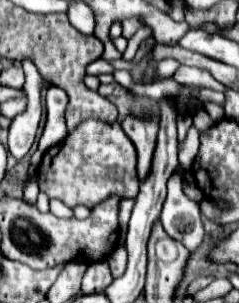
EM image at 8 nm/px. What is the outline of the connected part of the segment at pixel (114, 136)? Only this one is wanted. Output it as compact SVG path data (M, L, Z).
M89 118L83 120L73 132L69 132L69 136L61 144L49 148L43 154L35 180L39 184L39 190L49 198L57 198L71 208L79 204L95 208L99 202L107 200L113 194L123 198L135 198L139 194L135 166L135 146L131 146L121 124L107 124L103 120Z

